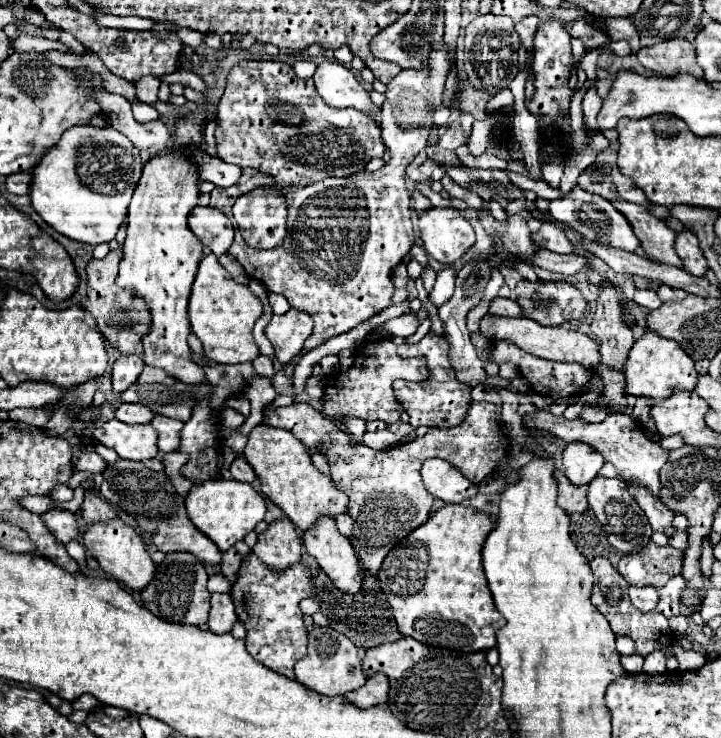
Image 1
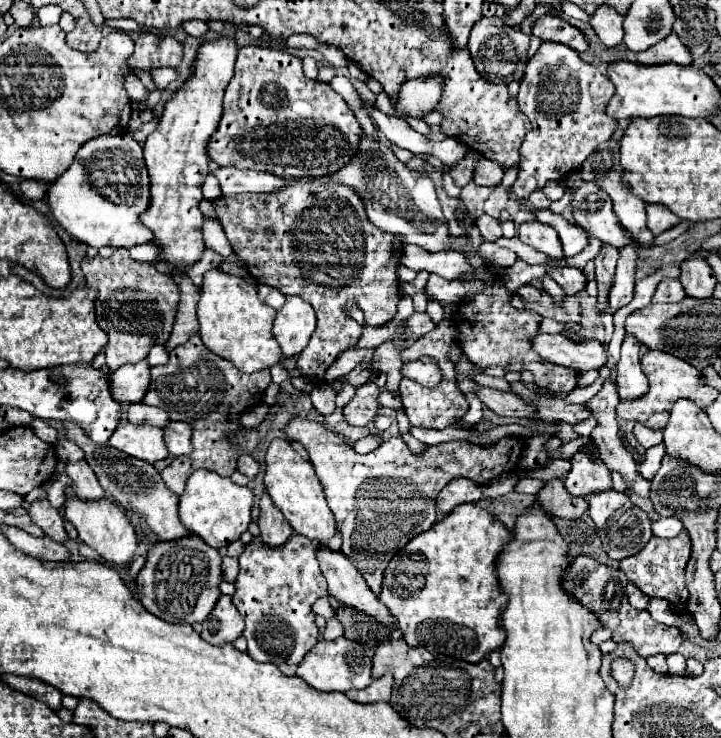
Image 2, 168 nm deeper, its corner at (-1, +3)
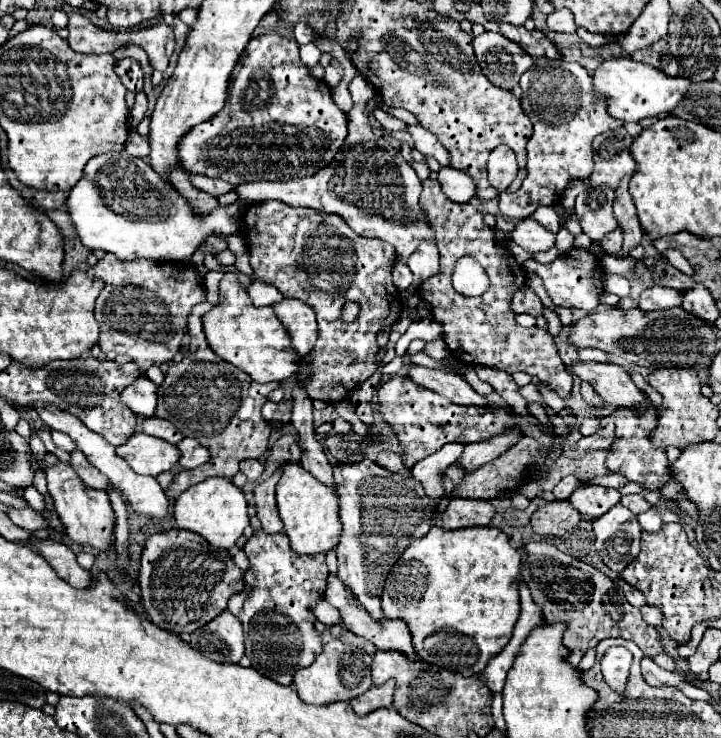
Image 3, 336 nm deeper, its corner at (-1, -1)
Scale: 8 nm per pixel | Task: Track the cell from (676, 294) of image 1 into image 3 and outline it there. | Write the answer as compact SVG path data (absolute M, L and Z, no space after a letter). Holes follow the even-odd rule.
M654 285L654 287L648 287L640 295L642 311L658 311L658 309L668 309L668 307L676 307L676 305L682 305L682 293L672 287Z

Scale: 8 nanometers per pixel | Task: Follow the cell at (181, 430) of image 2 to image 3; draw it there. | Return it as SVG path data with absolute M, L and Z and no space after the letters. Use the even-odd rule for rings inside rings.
M184 437L176 447L182 453L178 463L182 467L186 467L186 469L196 469L196 467L204 465L210 459L210 453L202 445L198 445L194 439L190 439L190 437Z

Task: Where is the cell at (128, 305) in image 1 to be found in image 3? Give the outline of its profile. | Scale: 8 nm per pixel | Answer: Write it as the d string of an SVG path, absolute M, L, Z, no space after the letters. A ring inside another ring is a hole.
M106 253L104 259L92 267L92 273L106 283L96 299L96 321L100 323L98 345L102 353L128 355L138 365L140 373L146 373L150 365L170 361L184 337L188 313L196 303L206 301L202 279L194 269L176 261L120 261Z

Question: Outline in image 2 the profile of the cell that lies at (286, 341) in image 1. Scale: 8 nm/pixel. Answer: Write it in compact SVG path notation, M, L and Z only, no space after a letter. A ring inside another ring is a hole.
M286 297L286 303L276 313L272 333L280 343L284 357L302 353L316 329L316 315L310 303L298 297Z

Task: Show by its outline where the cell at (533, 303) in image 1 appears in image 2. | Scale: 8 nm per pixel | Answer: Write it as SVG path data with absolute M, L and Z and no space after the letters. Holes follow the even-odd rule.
M522 285L522 287L516 291L516 295L522 297L524 301L530 301L530 303L540 299L540 291L538 291L536 287L532 287L532 285Z

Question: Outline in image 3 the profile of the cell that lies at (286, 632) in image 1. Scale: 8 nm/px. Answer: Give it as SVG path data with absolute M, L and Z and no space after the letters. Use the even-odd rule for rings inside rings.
M262 529L254 532L243 550L250 561L250 569L244 573L244 589L230 597L228 609L244 625L246 657L252 661L252 667L280 685L292 685L294 673L302 667L308 667L322 651L322 639L320 633L314 629L316 617L312 609L322 599L326 589L328 567L324 561L324 553L298 555L296 551L292 551L286 533L266 535Z

